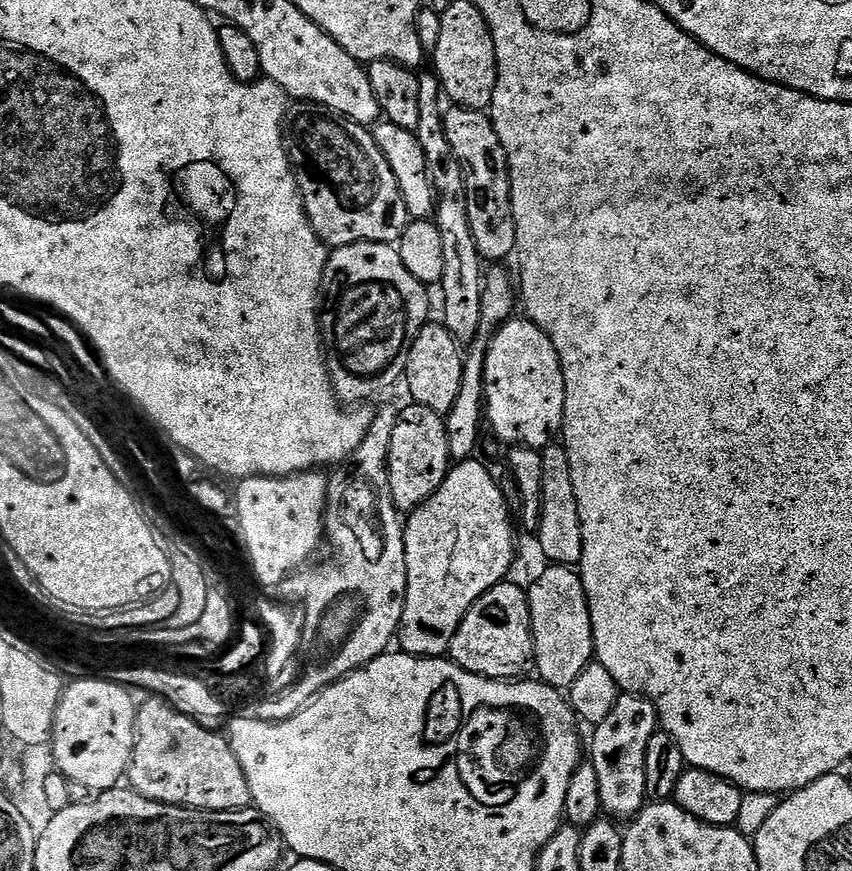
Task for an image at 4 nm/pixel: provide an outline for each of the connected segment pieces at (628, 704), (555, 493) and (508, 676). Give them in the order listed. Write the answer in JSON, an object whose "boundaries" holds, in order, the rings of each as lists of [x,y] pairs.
{"boundaries":[[[[621,694],[614,710],[610,710],[610,714],[606,714],[606,718],[595,725],[590,763],[594,766],[594,774],[598,774],[601,809],[613,821],[631,821],[642,811],[649,799],[646,786],[646,750],[656,731],[656,708],[652,701],[639,694]]],[[[549,446],[542,452],[542,507],[538,537],[546,558],[556,566],[576,566],[582,558],[582,522],[578,518],[578,502],[574,494],[574,478],[570,478],[570,458],[562,446]]],[[[509,582],[486,590],[486,594],[470,606],[466,618],[462,618],[462,626],[458,626],[458,634],[454,634],[447,655],[452,663],[487,680],[511,681],[523,677],[534,660],[527,591]]]]}

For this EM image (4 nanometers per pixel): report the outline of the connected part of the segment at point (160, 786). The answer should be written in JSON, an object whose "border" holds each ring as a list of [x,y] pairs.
{"border":[[[148,698],[145,700],[148,701],[146,701],[145,704],[141,703],[136,713],[136,745],[132,751],[132,761],[128,763],[126,773],[126,780],[131,788],[138,794],[142,794],[146,798],[157,800],[163,804],[177,804],[183,808],[197,808],[203,812],[238,812],[241,808],[249,807],[249,805],[252,804],[250,786],[246,782],[246,774],[242,770],[242,766],[238,762],[234,750],[228,745],[227,739],[225,739],[220,732],[211,732],[202,726],[198,726],[189,716],[182,715],[180,712],[177,712],[172,705],[164,703],[164,701],[159,698]]]}

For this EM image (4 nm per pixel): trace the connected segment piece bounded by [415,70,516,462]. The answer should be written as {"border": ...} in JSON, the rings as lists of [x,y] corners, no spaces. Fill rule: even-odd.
{"border":[[[421,71],[419,73],[419,120],[415,133],[419,139],[423,154],[426,155],[428,172],[433,179],[433,189],[435,190],[434,202],[434,223],[439,231],[442,239],[442,256],[443,256],[443,278],[440,280],[439,287],[442,290],[444,298],[444,317],[442,323],[444,327],[451,332],[457,341],[472,339],[480,328],[480,332],[484,337],[476,340],[472,344],[470,350],[474,356],[473,360],[465,361],[462,385],[458,392],[458,399],[454,402],[445,415],[445,424],[447,426],[447,442],[449,457],[456,462],[471,459],[475,455],[475,448],[480,436],[481,428],[484,422],[484,355],[488,350],[488,341],[493,333],[501,327],[508,319],[513,317],[514,302],[516,303],[516,290],[509,276],[500,268],[492,271],[486,280],[486,289],[482,291],[482,266],[484,262],[478,254],[477,244],[474,242],[473,232],[470,230],[468,199],[465,194],[464,172],[461,170],[461,164],[456,160],[456,155],[450,148],[449,139],[446,138],[443,109],[440,108],[440,100],[442,101],[442,89],[440,80],[437,79],[433,71]]]}

